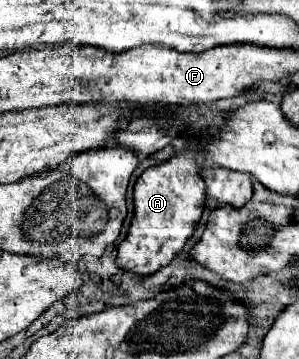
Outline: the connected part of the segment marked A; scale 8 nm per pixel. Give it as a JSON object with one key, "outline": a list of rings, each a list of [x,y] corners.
{"outline":[[[186,143],[186,149],[180,151],[174,159],[146,169],[136,181],[134,219],[126,239],[118,247],[116,257],[116,265],[122,271],[134,273],[138,277],[154,275],[182,251],[186,239],[194,233],[206,197],[206,187],[198,175],[194,153],[194,147]]]}

